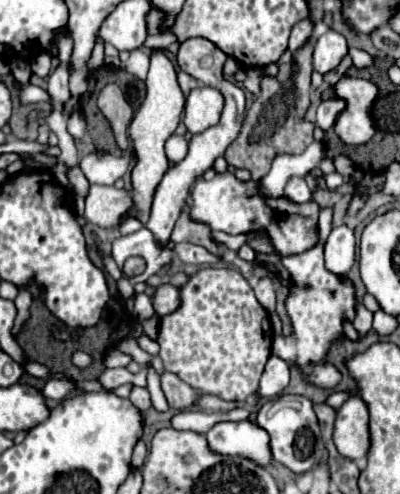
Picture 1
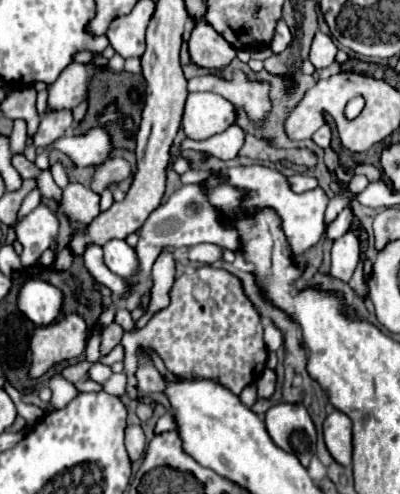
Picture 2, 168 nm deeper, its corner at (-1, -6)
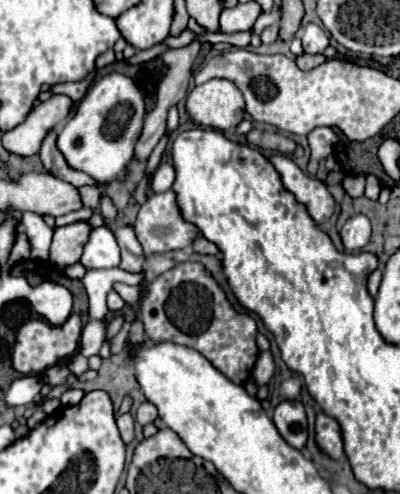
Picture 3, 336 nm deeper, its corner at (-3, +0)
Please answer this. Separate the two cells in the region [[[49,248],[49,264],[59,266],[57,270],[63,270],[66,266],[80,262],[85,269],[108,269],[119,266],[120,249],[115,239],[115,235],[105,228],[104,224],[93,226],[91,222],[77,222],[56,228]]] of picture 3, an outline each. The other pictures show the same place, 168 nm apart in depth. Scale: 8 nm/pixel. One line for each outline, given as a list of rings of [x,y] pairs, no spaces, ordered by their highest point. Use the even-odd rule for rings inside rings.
[[[88,221],[56,228],[49,248],[49,264],[53,266],[53,262],[55,266],[59,266],[57,270],[63,270],[78,262],[92,228],[93,224]]]
[[[104,224],[93,226],[82,248],[79,262],[85,269],[108,269],[119,266],[120,249],[115,235]]]

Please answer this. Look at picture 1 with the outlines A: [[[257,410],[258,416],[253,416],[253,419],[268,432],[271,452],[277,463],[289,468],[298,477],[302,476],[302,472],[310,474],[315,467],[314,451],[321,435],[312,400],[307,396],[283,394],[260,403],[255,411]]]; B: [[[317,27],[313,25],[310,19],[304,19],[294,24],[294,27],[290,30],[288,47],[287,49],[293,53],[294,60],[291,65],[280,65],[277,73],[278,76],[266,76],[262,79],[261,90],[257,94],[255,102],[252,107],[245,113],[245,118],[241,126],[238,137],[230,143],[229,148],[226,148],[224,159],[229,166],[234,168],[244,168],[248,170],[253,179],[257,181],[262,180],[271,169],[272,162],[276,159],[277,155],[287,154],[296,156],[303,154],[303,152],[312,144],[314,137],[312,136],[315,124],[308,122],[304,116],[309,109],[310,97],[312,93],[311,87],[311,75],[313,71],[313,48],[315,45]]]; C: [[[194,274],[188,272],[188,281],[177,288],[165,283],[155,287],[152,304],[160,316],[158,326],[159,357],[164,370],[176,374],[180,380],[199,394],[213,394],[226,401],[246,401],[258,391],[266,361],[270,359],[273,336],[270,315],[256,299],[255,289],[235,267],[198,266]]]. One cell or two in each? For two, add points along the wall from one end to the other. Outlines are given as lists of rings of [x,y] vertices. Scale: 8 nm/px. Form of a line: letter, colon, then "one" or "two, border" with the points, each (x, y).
A: one
B: two, border (315, 34), (313, 33), (301, 46), (292, 52)
C: two, border (179, 288), (179, 304), (169, 314), (160, 317)

